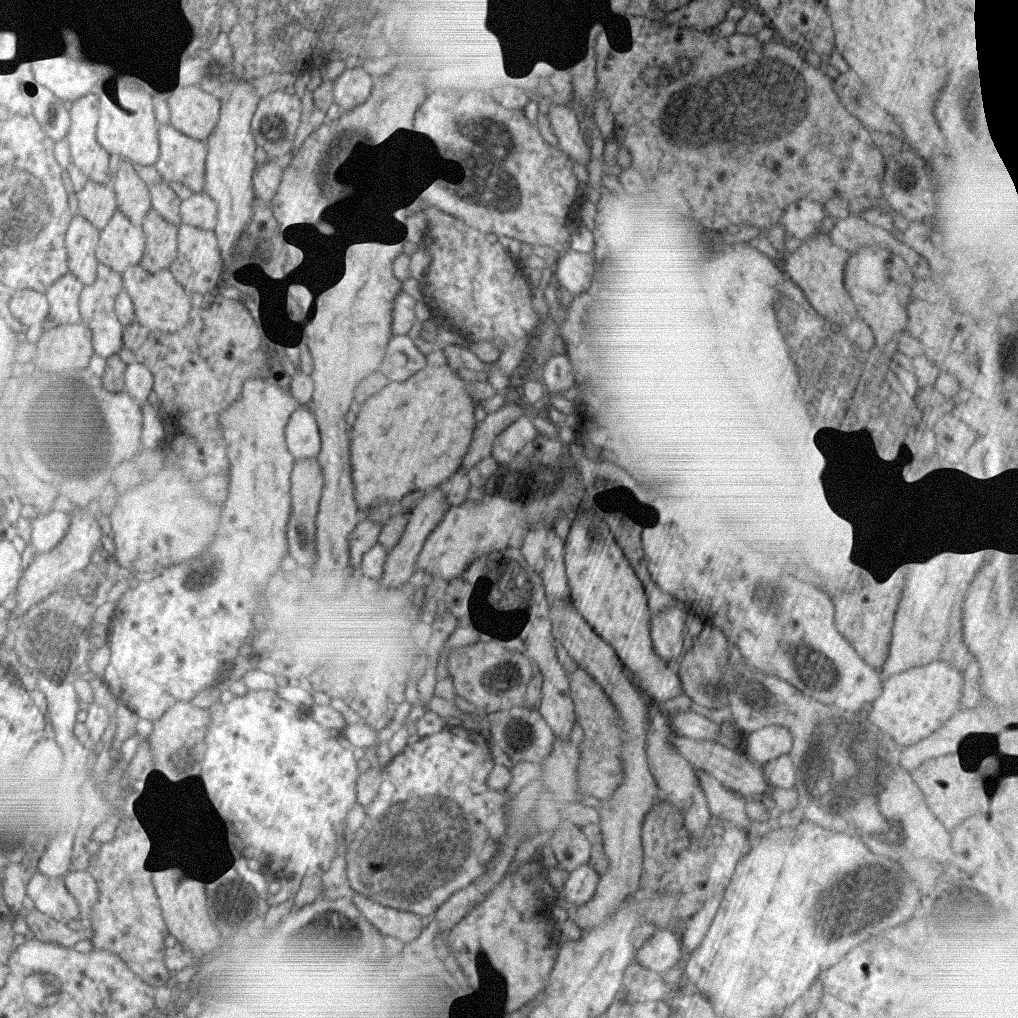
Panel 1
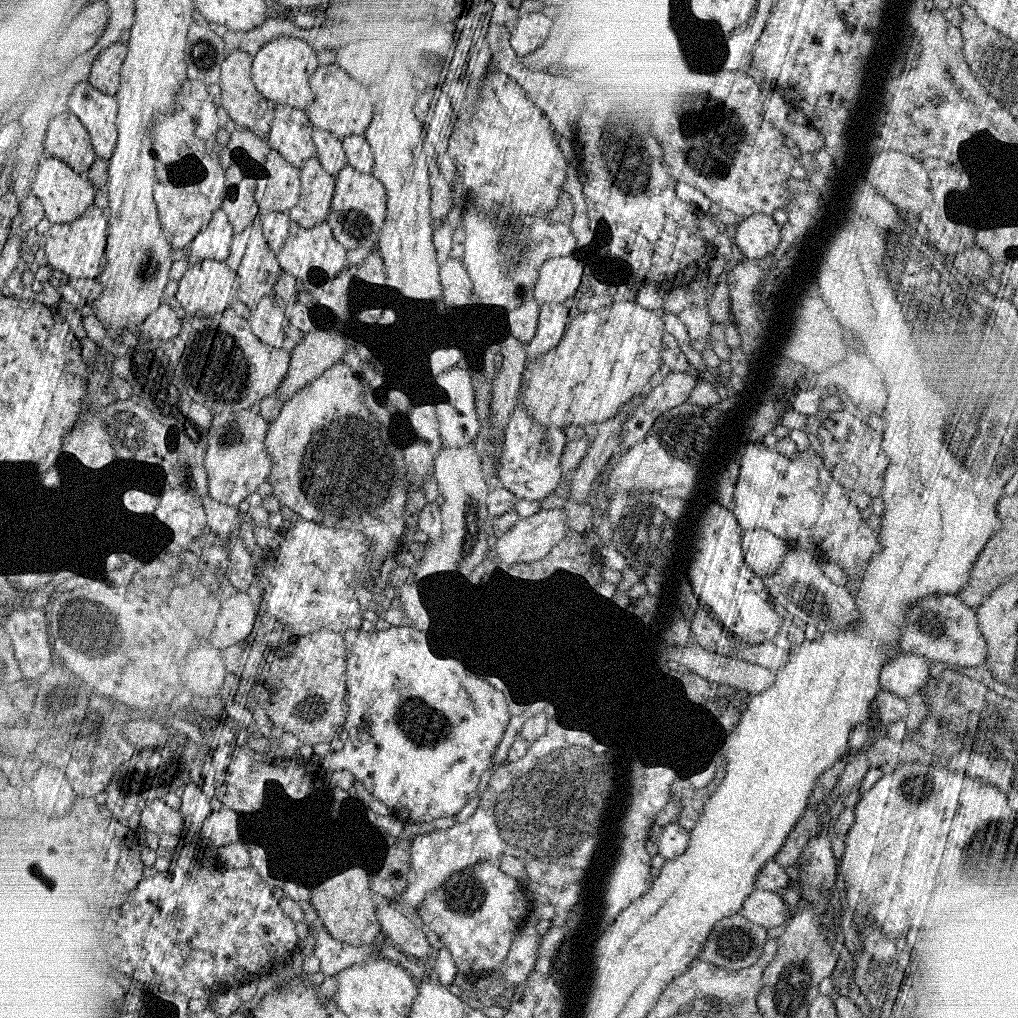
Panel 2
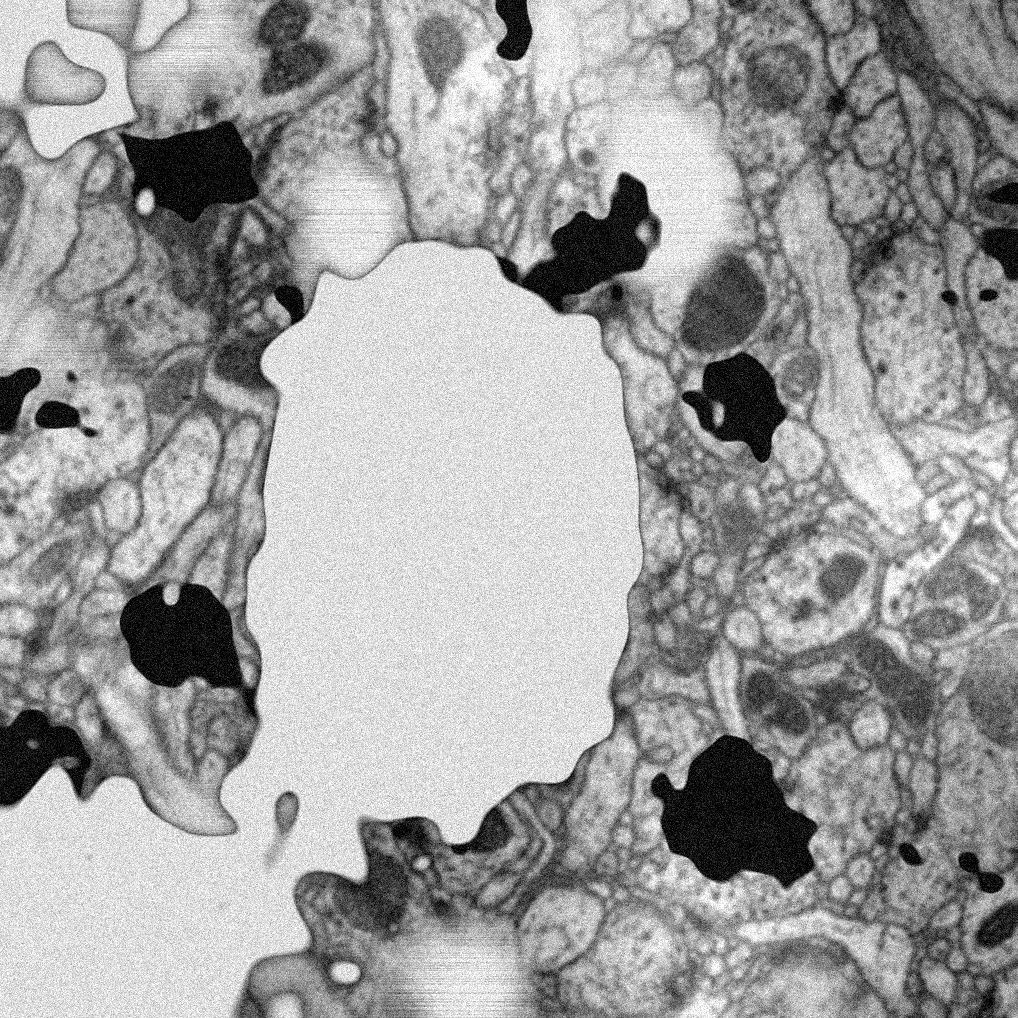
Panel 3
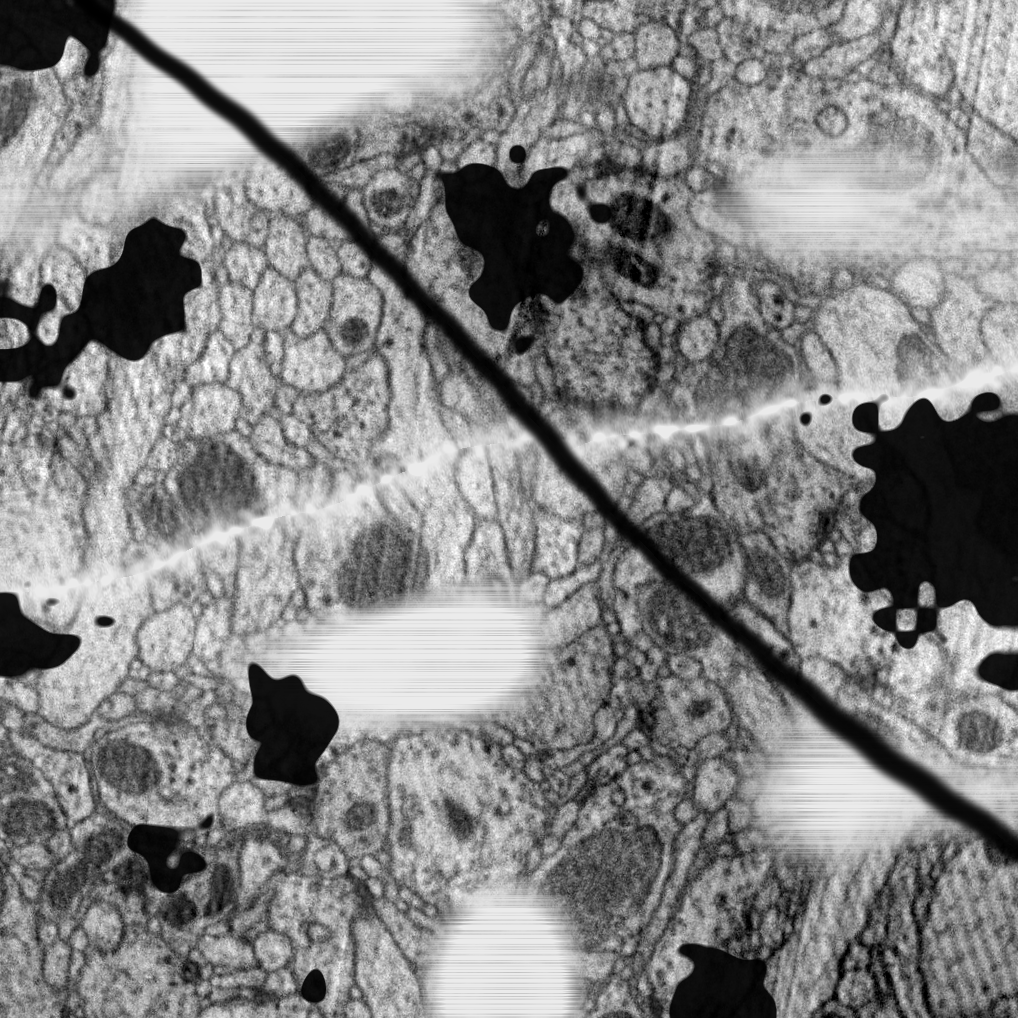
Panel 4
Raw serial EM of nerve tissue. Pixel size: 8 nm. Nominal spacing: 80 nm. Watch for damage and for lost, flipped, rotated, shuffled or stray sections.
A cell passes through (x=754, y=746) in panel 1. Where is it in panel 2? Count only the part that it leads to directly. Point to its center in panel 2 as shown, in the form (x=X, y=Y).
(x=903, y=674)

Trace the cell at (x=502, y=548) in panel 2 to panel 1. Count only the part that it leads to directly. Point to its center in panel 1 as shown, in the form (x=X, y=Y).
(x=398, y=566)

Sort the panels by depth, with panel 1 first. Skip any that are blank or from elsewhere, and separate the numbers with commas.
1, 3, 4, 2

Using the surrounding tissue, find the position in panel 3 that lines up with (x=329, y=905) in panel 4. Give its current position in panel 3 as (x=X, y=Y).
(x=652, y=726)

